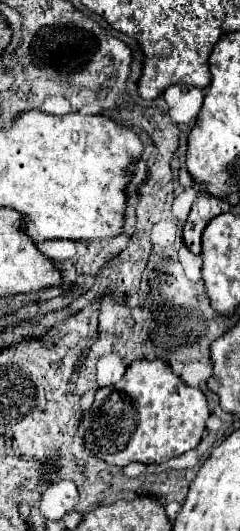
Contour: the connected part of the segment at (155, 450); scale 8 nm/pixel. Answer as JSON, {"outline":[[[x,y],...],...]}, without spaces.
{"outline":[[[142,360],[142,362],[132,362],[122,380],[96,390],[96,400],[92,408],[84,414],[82,424],[86,430],[86,446],[90,452],[116,466],[128,466],[132,462],[142,462],[142,464],[162,464],[168,462],[170,458],[176,458],[192,448],[202,438],[202,432],[206,428],[206,420],[210,418],[210,408],[208,408],[208,398],[200,388],[186,386],[178,376],[172,374],[170,366],[162,360]]]}

